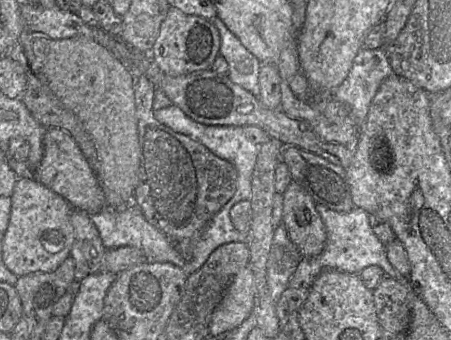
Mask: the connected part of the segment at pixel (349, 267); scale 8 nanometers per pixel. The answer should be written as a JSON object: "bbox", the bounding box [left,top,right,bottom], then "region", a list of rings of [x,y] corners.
{"bbox":[289,205,410,288],"region":[[[317,205],[317,210],[325,224],[327,240],[324,250],[316,257],[303,258],[296,271],[289,280],[289,287],[311,288],[315,280],[327,270],[338,270],[349,274],[360,274],[369,266],[379,266],[386,277],[402,283],[410,284],[409,278],[400,274],[390,263],[387,255],[387,246],[373,231],[371,215],[362,208],[355,207],[349,212],[341,213],[323,205]]]}

